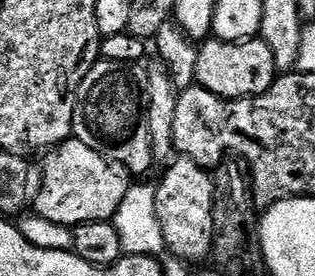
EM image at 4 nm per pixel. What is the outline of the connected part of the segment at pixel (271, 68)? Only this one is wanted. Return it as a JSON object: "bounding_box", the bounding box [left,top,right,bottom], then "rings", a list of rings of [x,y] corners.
{"bounding_box":[196,40,277,98],"rings":[[[207,40],[199,46],[196,83],[219,98],[255,98],[275,83],[277,71],[269,44],[261,40],[220,42]]]}

